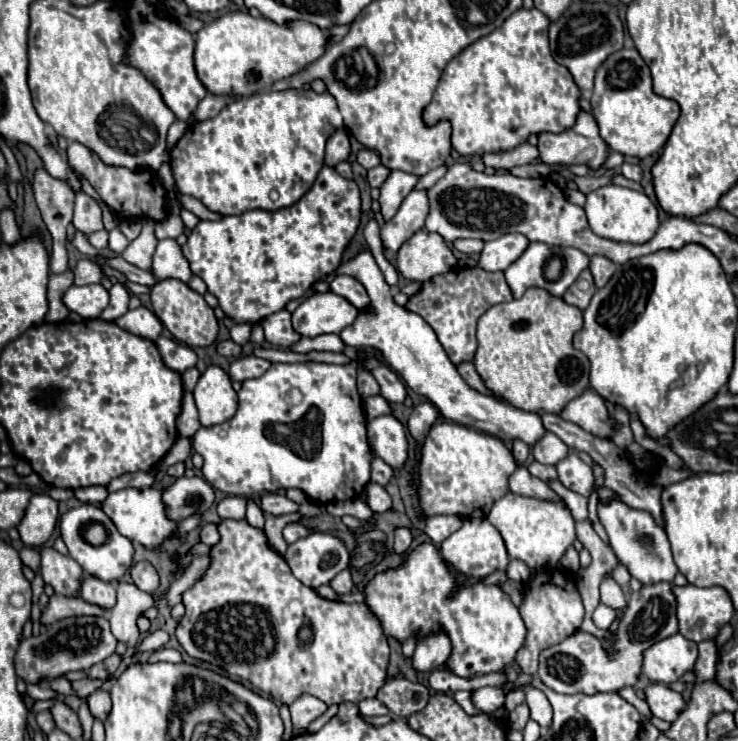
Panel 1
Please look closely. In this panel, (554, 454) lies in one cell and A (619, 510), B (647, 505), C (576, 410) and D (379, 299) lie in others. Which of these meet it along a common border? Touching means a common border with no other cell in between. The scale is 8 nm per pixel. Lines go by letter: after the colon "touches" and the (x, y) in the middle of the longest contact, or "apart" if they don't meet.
A: apart
B: touches (560, 438)
C: apart
D: touches (538, 440)

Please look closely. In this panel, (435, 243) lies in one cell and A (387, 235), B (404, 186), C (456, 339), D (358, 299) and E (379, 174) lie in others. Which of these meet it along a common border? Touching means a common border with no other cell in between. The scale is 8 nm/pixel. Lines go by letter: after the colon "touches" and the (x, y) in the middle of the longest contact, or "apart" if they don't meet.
A: touches (408, 240)
B: apart
C: touches (439, 274)
D: apart
E: apart

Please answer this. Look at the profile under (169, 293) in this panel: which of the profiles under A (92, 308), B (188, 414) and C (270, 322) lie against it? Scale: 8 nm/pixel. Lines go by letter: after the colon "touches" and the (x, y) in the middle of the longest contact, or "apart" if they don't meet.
A: apart
B: apart
C: apart

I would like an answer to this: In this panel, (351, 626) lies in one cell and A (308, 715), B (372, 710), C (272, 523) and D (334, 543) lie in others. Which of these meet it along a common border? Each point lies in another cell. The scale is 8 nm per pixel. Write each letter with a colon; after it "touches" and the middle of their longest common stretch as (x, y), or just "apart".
A: touches (312, 695)
B: touches (366, 698)
C: touches (269, 545)
D: touches (295, 576)

